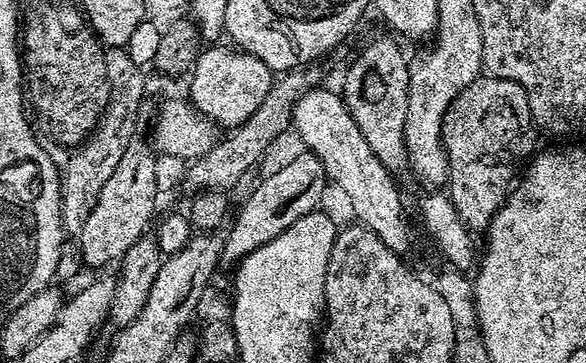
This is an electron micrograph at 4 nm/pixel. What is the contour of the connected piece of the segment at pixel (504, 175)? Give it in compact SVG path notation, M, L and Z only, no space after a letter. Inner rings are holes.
M482 74L453 99L441 127L441 141L449 163L447 195L455 206L459 218L470 230L488 229L493 216L505 203L505 198L518 179L523 165L534 155L533 143L536 142L537 136L539 137L539 132L533 122L527 94L523 86L515 82Z

